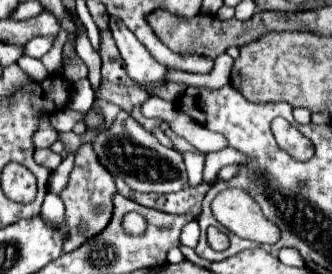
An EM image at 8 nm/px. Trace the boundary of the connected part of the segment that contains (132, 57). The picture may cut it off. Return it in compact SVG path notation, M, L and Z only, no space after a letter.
M109 18L111 34L119 46L119 52L127 64L127 74L137 82L157 82L165 80L167 66L155 62L155 58L149 56L149 52L139 44L139 40L129 32L119 18Z

